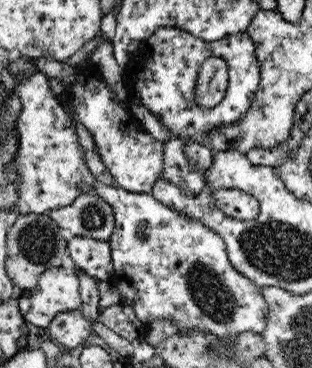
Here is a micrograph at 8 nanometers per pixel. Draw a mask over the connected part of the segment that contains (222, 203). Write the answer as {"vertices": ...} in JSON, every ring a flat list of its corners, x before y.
{"vertices":[[217,189,213,197,215,205,231,218,248,221,258,215,258,201,244,195,238,189]]}

